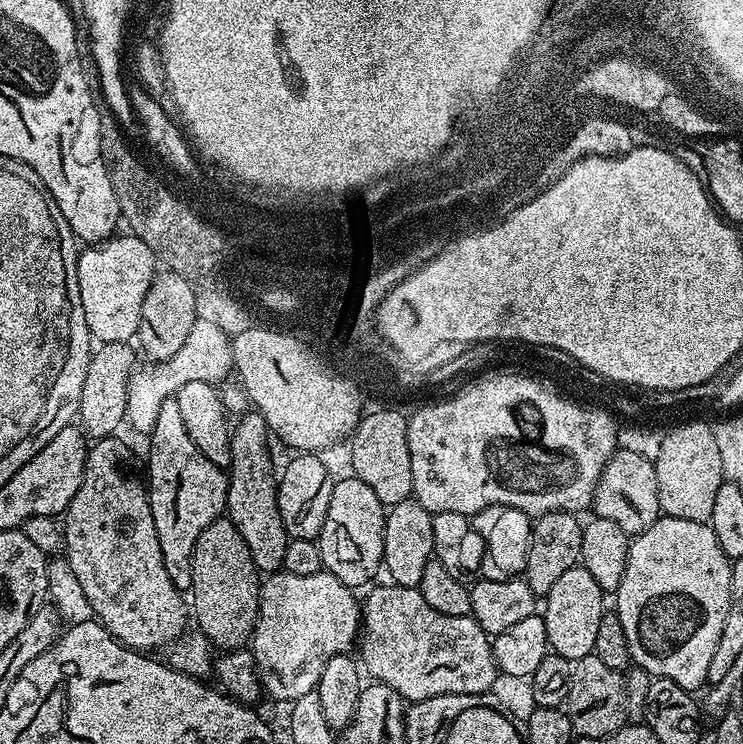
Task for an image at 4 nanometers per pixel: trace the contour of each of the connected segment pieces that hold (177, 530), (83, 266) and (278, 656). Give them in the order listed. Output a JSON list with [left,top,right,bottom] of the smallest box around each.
[[148,396,228,594],[76,235,158,344],[250,570,362,702]]

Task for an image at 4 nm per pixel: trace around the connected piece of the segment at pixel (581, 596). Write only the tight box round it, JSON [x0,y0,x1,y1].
[542,566,606,662]

